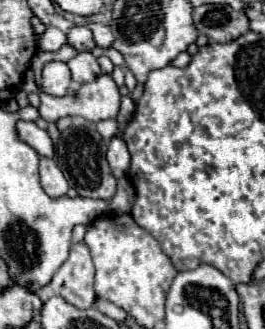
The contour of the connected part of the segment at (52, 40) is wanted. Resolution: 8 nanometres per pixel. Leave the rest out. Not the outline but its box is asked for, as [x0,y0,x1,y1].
[39,28,67,52]

